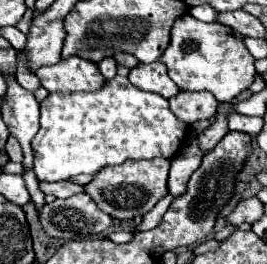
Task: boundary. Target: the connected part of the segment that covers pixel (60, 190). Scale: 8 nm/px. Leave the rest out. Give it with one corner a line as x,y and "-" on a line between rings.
57,181
57,183
39,183
39,189
47,195
55,195
55,197
71,197
75,193
81,193
83,187
75,185
71,181

